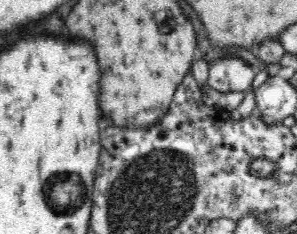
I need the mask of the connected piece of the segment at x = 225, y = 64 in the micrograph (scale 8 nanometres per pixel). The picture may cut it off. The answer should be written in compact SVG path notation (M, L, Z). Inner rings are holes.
M229 57L229 59L217 61L211 65L211 69L208 71L207 84L221 93L229 93L229 91L245 93L247 89L252 87L253 77L255 77L255 69L245 65L237 57Z

